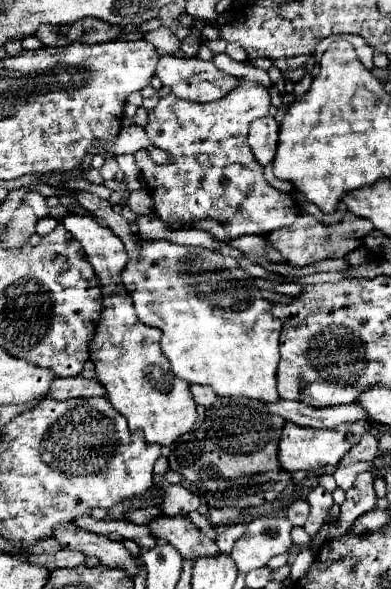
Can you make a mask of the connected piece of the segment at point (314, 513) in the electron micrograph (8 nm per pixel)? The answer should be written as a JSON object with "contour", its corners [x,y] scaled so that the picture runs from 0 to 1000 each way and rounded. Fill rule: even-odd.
{"contour":[[[808,825],[788,839],[788,856],[793,856],[793,876],[777,890],[777,900],[788,907],[808,907],[818,900],[829,879],[839,876],[844,862],[854,859],[854,849],[849,849],[844,835],[834,835],[824,825]]]}

